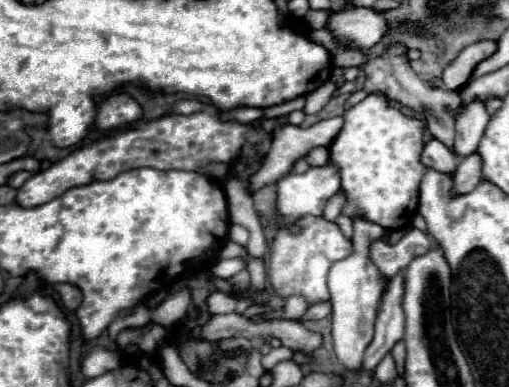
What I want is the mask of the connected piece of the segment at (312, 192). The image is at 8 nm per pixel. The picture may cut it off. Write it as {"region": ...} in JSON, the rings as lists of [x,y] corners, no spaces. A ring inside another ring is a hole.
{"region":[[[328,160],[324,166],[310,168],[304,174],[284,176],[278,182],[278,198],[276,198],[276,208],[284,218],[282,224],[296,232],[296,218],[304,216],[304,214],[320,216],[324,206],[326,206],[326,202],[328,202],[328,198],[334,196],[338,190],[340,190],[340,168],[332,160]]]}

